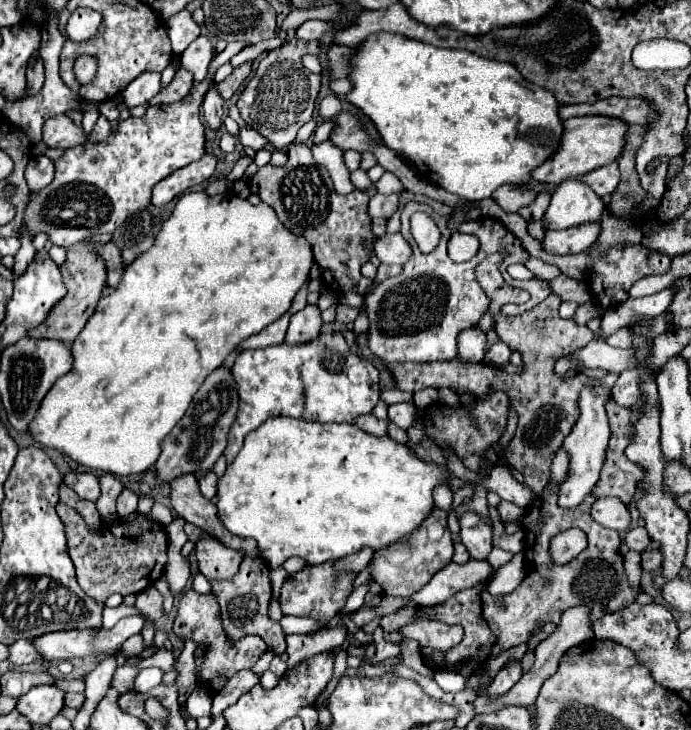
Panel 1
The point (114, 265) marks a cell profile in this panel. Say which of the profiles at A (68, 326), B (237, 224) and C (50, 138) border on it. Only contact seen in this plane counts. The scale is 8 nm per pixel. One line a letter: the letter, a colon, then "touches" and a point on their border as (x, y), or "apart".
A: touches (104, 266)
B: touches (119, 280)
C: apart

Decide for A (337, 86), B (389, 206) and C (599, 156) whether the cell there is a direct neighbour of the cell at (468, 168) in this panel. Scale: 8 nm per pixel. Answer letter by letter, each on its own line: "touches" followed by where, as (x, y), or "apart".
A: touches (350, 87)
B: apart
C: touches (550, 155)

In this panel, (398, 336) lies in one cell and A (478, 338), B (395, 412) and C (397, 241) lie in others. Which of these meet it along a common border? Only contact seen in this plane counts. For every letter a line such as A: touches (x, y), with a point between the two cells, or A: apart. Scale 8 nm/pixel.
A: touches (456, 337)
B: apart
C: touches (408, 244)

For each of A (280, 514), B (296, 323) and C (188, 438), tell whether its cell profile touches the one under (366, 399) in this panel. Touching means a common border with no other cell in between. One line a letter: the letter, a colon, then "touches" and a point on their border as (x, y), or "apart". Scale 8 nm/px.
A: touches (291, 417)
B: touches (304, 341)
C: touches (236, 411)

